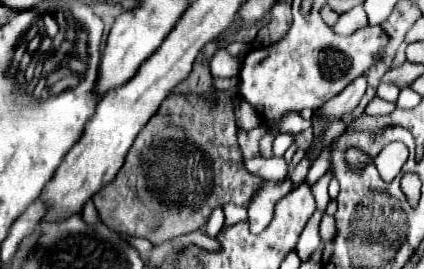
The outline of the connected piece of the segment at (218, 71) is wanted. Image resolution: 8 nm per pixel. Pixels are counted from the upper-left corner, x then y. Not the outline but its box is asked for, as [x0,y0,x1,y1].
[210,49,242,77]

